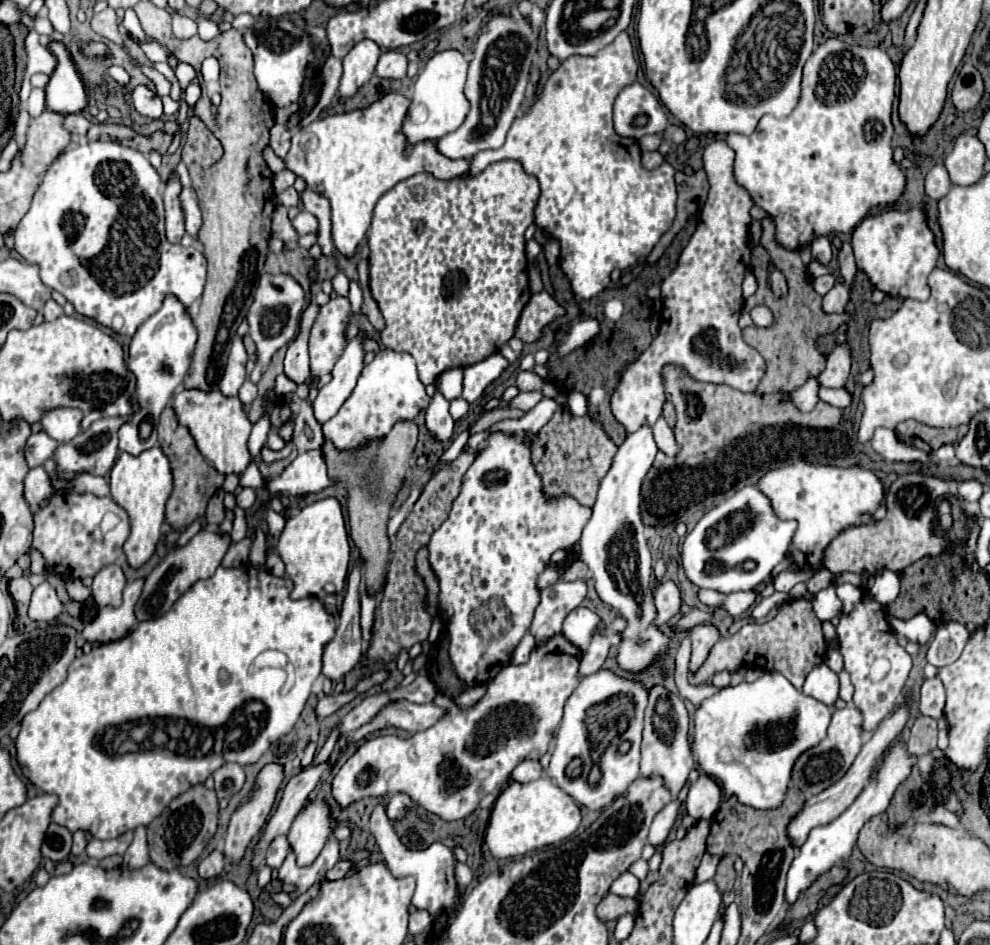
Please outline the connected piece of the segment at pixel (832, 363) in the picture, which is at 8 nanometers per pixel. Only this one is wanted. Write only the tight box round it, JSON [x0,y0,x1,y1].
[819,342,851,388]

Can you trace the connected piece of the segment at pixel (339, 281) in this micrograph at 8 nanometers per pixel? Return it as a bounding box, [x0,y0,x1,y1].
[333,274,349,296]

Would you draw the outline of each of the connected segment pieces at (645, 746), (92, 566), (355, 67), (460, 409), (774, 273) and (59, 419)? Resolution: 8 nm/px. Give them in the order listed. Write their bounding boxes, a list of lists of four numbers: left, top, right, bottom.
[[641,684,695,794],[33,492,129,578],[339,40,381,98],[451,398,469,420],[771,268,787,296],[41,408,83,442]]

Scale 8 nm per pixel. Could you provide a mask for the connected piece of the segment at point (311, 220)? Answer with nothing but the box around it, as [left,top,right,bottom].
[293,210,319,234]

